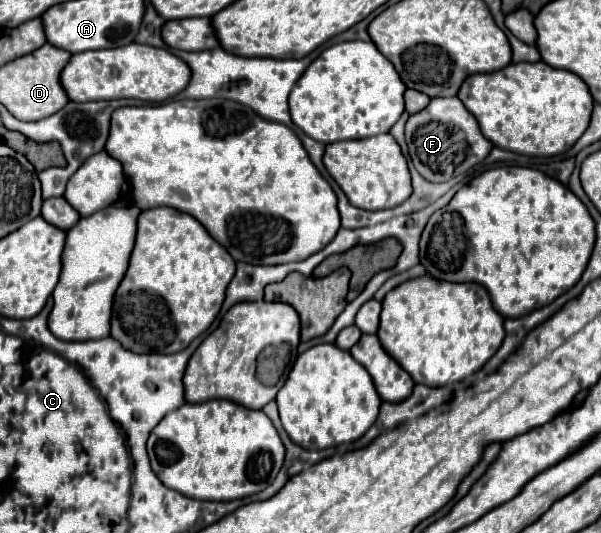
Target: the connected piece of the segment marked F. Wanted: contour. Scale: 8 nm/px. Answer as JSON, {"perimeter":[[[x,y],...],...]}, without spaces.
{"perimeter":[[[433,98],[425,110],[409,116],[405,126],[405,140],[413,166],[425,180],[431,182],[447,182],[467,172],[493,148],[493,144],[483,138],[477,120],[467,112],[459,98]]]}

